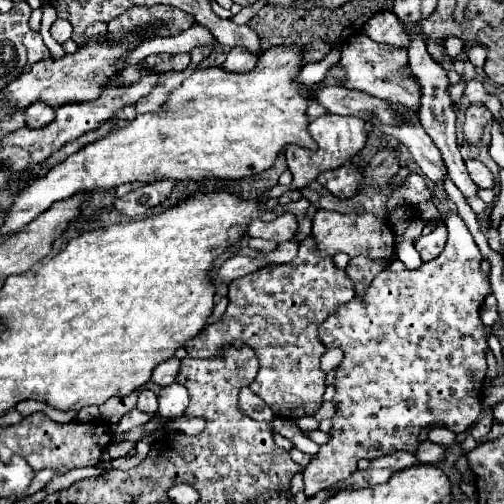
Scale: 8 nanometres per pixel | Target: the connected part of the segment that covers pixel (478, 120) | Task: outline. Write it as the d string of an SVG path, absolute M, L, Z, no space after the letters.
M474 102L466 108L462 134L470 146L478 146L478 142L484 136L484 128L486 128L488 120L492 120L492 112L482 102Z

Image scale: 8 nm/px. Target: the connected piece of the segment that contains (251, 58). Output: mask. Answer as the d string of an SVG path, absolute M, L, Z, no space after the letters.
M232 48L230 54L226 56L226 62L222 64L222 68L232 74L246 74L254 68L256 62L258 62L258 58L252 52L248 52L246 48Z

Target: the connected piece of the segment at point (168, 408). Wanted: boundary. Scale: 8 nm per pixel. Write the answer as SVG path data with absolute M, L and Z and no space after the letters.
M170 384L160 390L158 394L158 416L162 418L176 418L182 416L188 406L188 392L180 384Z

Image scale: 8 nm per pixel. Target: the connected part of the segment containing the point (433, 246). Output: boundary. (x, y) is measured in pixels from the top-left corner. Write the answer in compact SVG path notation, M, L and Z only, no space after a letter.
M438 224L438 228L436 228L434 232L430 232L428 236L420 236L420 238L414 242L414 246L416 246L416 250L420 252L420 256L422 256L424 262L436 258L436 256L442 252L442 248L444 248L444 244L446 244L446 236L448 236L446 226L444 226L444 224Z

